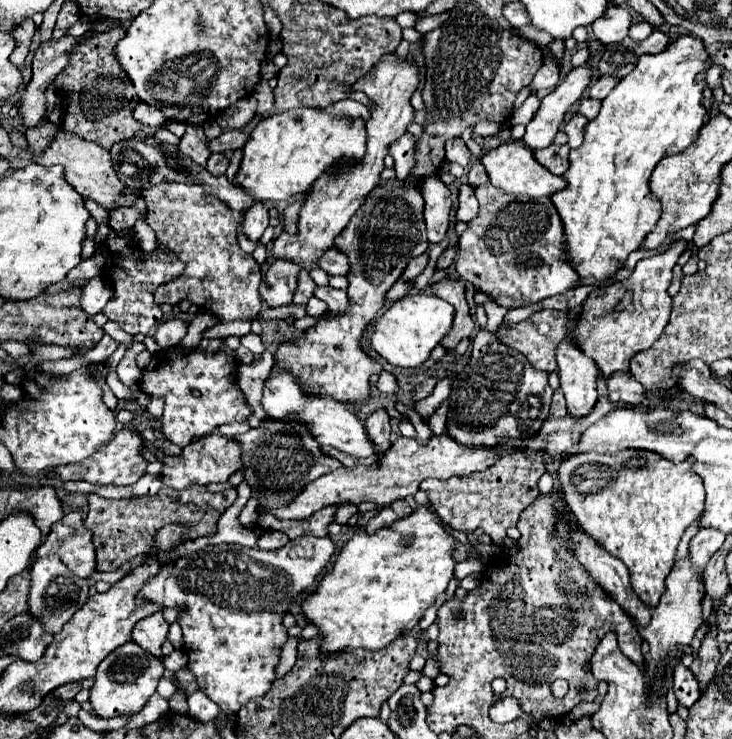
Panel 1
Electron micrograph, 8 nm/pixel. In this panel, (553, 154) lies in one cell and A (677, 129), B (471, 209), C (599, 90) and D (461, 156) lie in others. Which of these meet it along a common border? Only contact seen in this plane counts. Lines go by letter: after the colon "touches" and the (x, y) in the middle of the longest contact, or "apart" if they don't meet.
A: touches (569, 162)
B: apart
C: apart
D: apart

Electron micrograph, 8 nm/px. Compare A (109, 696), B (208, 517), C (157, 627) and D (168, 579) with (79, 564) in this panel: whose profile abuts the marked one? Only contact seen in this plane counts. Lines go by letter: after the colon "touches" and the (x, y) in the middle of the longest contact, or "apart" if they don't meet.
A: apart
B: touches (91, 541)
C: apart
D: apart

